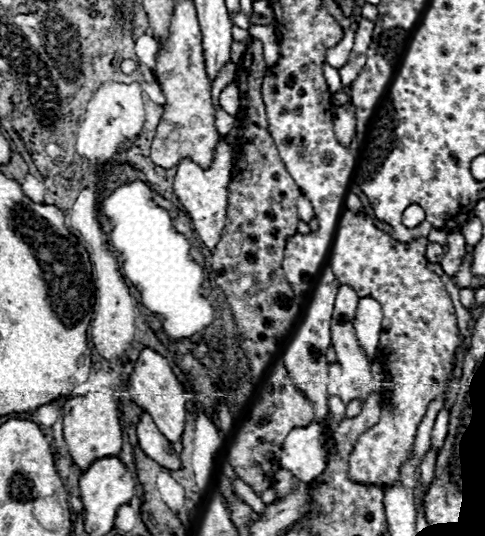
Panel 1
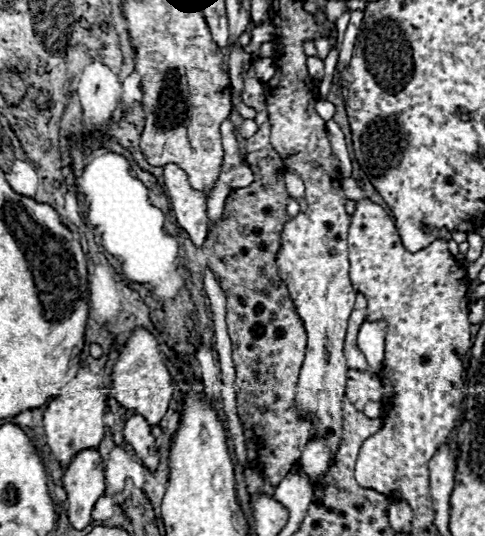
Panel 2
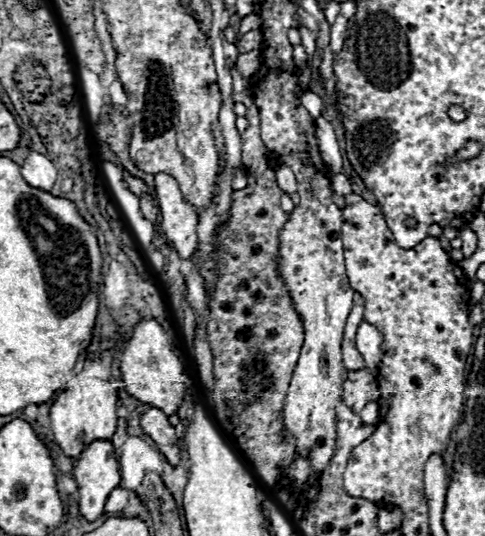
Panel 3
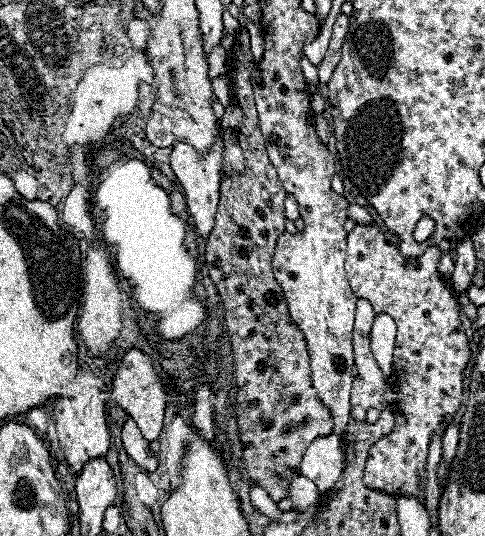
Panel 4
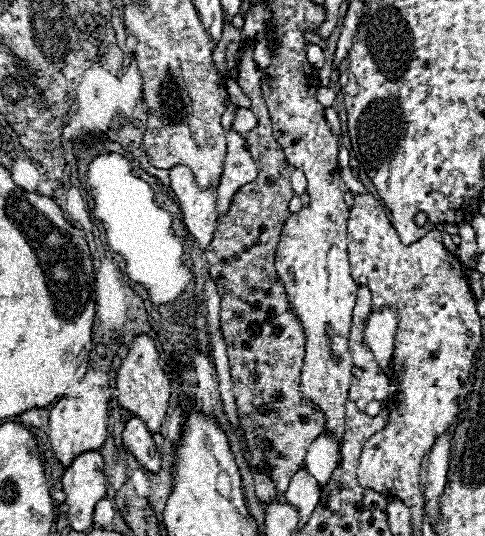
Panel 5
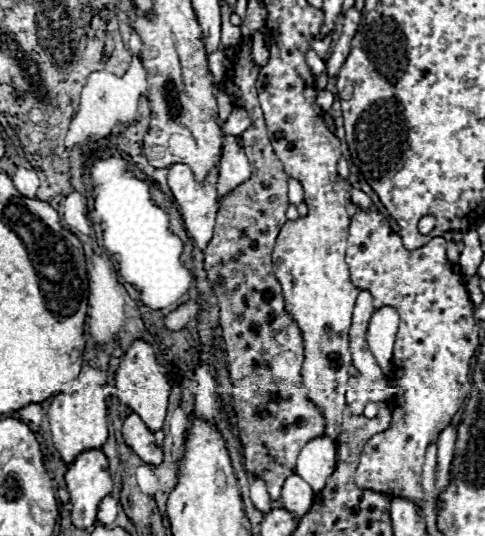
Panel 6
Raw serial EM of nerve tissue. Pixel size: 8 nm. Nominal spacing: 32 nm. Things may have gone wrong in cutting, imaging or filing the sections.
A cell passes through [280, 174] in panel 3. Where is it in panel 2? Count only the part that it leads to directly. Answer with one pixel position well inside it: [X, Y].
[295, 184]

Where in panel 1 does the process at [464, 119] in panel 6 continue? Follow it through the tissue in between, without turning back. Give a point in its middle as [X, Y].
[418, 87]

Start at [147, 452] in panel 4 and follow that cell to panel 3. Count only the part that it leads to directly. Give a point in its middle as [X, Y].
[155, 423]

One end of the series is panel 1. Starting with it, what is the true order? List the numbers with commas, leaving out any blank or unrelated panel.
1, 4, 6, 5, 2, 3

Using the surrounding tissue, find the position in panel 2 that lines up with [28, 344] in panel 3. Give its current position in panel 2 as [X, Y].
[21, 351]

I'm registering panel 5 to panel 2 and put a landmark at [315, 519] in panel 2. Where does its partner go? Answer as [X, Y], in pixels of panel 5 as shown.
[321, 522]

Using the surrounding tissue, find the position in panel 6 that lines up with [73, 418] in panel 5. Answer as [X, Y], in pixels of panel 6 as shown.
[71, 415]

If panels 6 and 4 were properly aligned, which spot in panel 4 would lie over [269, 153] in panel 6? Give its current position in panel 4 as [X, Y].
[265, 154]

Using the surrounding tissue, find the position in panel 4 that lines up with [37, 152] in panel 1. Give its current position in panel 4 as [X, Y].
[28, 148]

